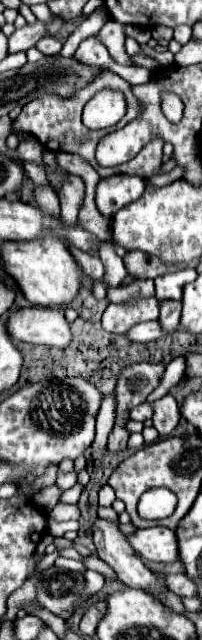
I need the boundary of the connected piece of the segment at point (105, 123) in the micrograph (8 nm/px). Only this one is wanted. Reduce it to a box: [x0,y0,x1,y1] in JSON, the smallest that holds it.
[84,89,126,129]

